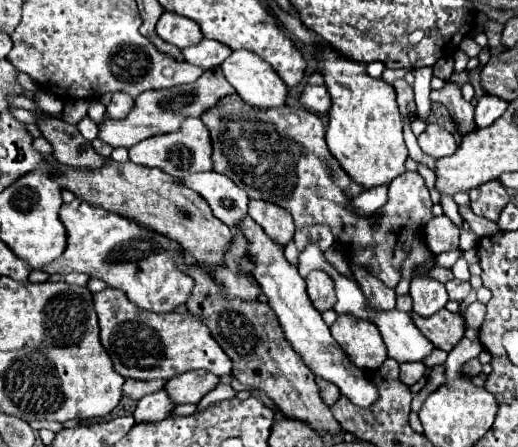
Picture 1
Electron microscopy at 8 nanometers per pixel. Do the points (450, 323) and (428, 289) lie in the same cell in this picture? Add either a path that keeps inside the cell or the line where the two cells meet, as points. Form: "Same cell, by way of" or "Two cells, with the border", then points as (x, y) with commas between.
Two cells, with the border (412, 313), (418, 314), (420, 317), (423, 318), (430, 318), (433, 314), (439, 312), (439, 310), (445, 308)

